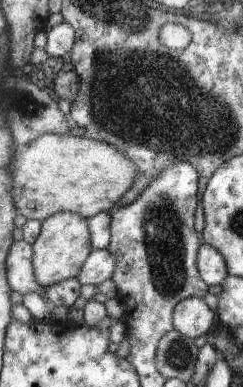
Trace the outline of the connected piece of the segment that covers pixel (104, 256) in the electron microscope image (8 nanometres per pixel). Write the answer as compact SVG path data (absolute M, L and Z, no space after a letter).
M93 249L76 274L79 284L99 285L112 275L116 258L107 249Z

